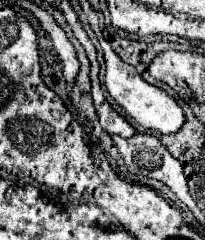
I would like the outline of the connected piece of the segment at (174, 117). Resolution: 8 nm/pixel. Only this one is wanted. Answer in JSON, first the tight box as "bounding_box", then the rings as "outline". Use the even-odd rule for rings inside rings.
{"bounding_box":[101,45,185,135],"outline":[[[101,45],[103,47],[103,57],[105,57],[105,65],[107,65],[107,73],[105,73],[105,87],[107,93],[115,99],[115,103],[145,131],[159,131],[163,135],[167,133],[175,133],[183,127],[185,123],[185,113],[179,107],[179,103],[163,89],[147,83],[131,65],[127,65],[125,61],[119,59],[119,55],[109,47],[109,45]]]}

